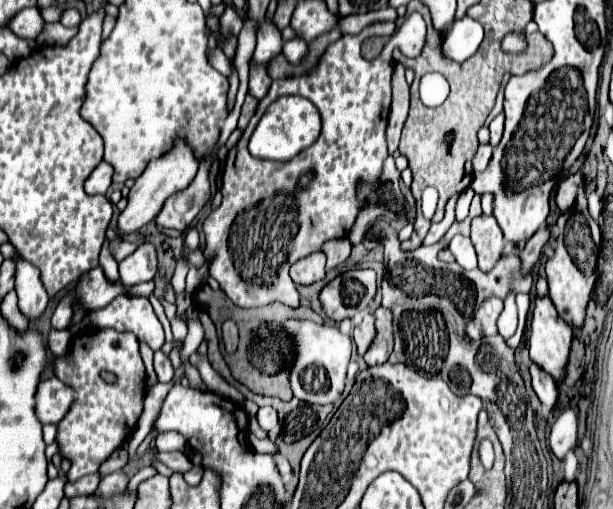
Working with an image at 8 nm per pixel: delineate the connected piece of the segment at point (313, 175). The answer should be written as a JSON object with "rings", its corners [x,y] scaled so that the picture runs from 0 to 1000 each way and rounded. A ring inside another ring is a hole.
{"rings":[[[644,43],[605,47],[592,63],[573,67],[569,79],[550,79],[546,86],[540,86],[524,110],[520,130],[507,145],[491,153],[449,157],[436,189],[423,200],[423,212],[400,251],[390,283],[380,295],[374,295],[364,334],[364,369],[361,369],[364,397],[331,436],[331,460],[334,460],[334,507],[341,507],[341,538],[361,558],[367,578],[390,605],[419,605],[419,601],[436,601],[442,593],[458,593],[475,605],[485,605],[488,574],[471,542],[475,515],[491,511],[511,495],[524,495],[527,479],[537,472],[569,464],[589,405],[582,393],[586,361],[605,365],[622,354],[625,318],[635,306],[628,279],[628,251],[631,251],[631,224],[638,204],[641,118],[635,90],[612,118],[595,118],[589,110],[589,86],[605,71],[638,71],[641,63],[644,63]],[[465,185],[494,189],[520,212],[527,236],[524,267],[507,291],[498,291],[471,322],[452,322],[445,314],[413,310],[403,289],[406,273],[436,208]],[[468,428],[471,432],[481,428],[481,440],[465,440]],[[468,448],[481,460],[458,464],[458,456],[468,456]]]}

